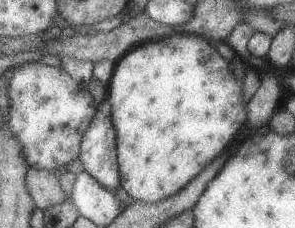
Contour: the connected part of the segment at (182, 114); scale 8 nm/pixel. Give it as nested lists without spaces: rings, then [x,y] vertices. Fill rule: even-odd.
[[[176,33],[172,36],[160,40],[160,42],[146,42],[140,44],[123,56],[116,64],[116,70],[112,77],[112,82],[107,88],[110,94],[110,102],[112,102],[112,118],[116,132],[118,134],[118,154],[121,168],[121,184],[128,190],[128,194],[134,200],[142,200],[142,202],[160,202],[169,196],[176,194],[182,190],[196,176],[200,174],[212,160],[214,156],[220,156],[220,152],[224,150],[224,146],[230,144],[230,140],[234,138],[234,134],[241,129],[246,120],[246,102],[243,100],[243,84],[242,78],[236,78],[232,74],[232,68],[216,50],[214,44],[198,34]]]

